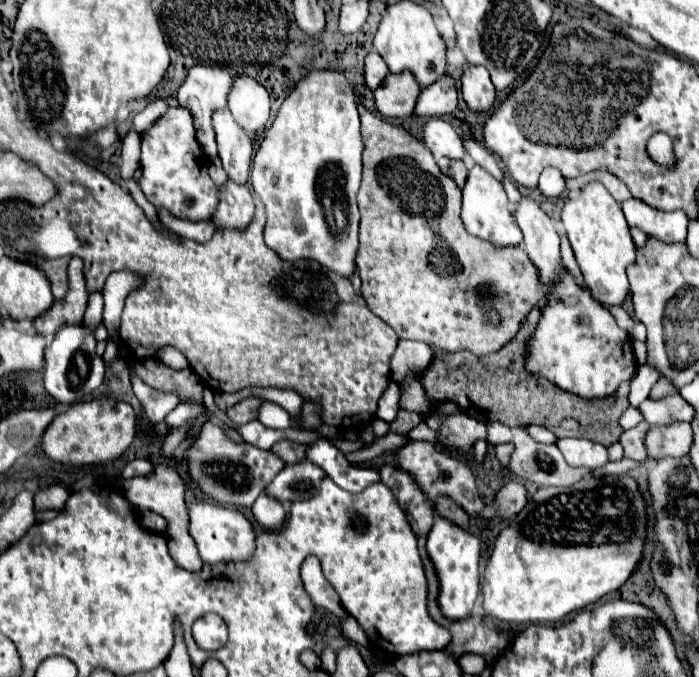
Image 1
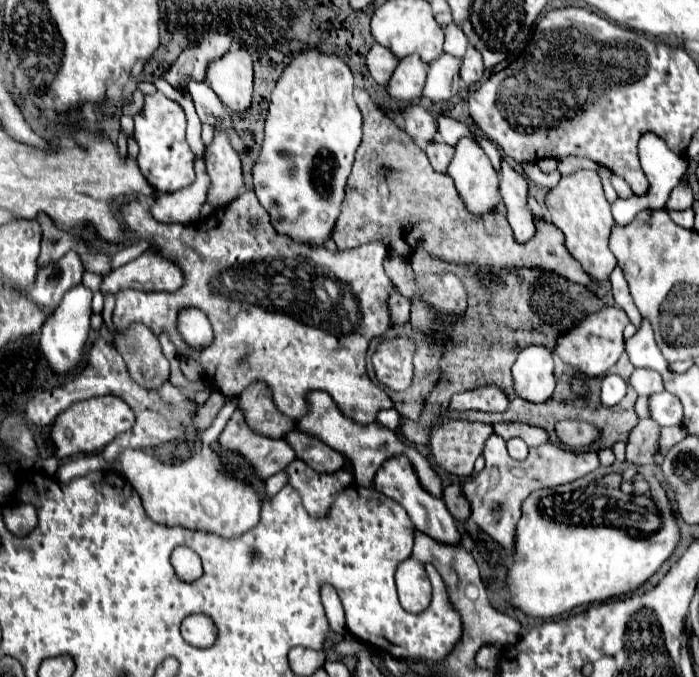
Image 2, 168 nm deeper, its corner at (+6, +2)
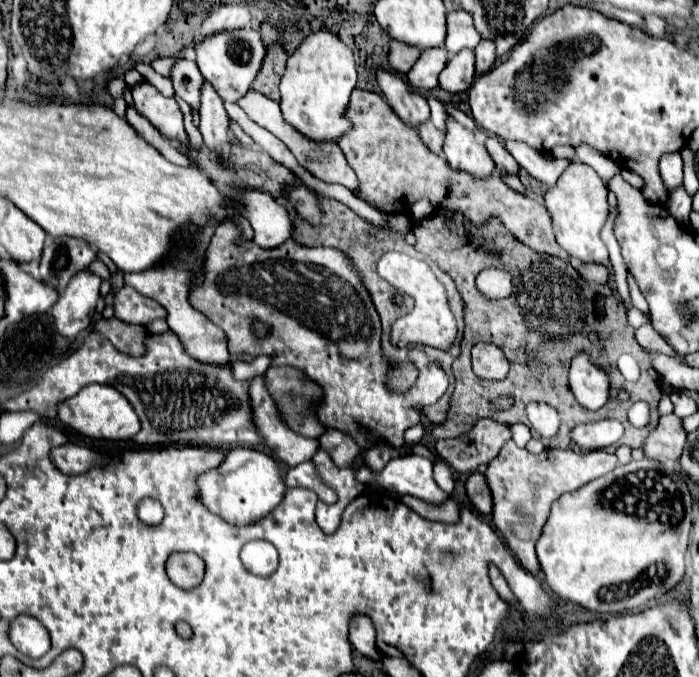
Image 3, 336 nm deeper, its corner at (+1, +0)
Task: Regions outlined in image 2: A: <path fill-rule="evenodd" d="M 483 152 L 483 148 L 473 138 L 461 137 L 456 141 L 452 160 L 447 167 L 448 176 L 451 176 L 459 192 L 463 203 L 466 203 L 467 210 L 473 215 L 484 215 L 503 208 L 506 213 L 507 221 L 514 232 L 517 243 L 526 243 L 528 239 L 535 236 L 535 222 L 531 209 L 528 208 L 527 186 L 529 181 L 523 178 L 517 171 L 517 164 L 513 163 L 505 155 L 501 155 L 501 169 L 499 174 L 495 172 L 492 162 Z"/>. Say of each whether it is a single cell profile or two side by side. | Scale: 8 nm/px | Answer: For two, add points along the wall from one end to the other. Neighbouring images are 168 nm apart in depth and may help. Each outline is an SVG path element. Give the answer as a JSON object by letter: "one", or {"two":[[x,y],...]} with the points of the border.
{"A":{"two":[[498,174],[498,191],[503,207]]}}

